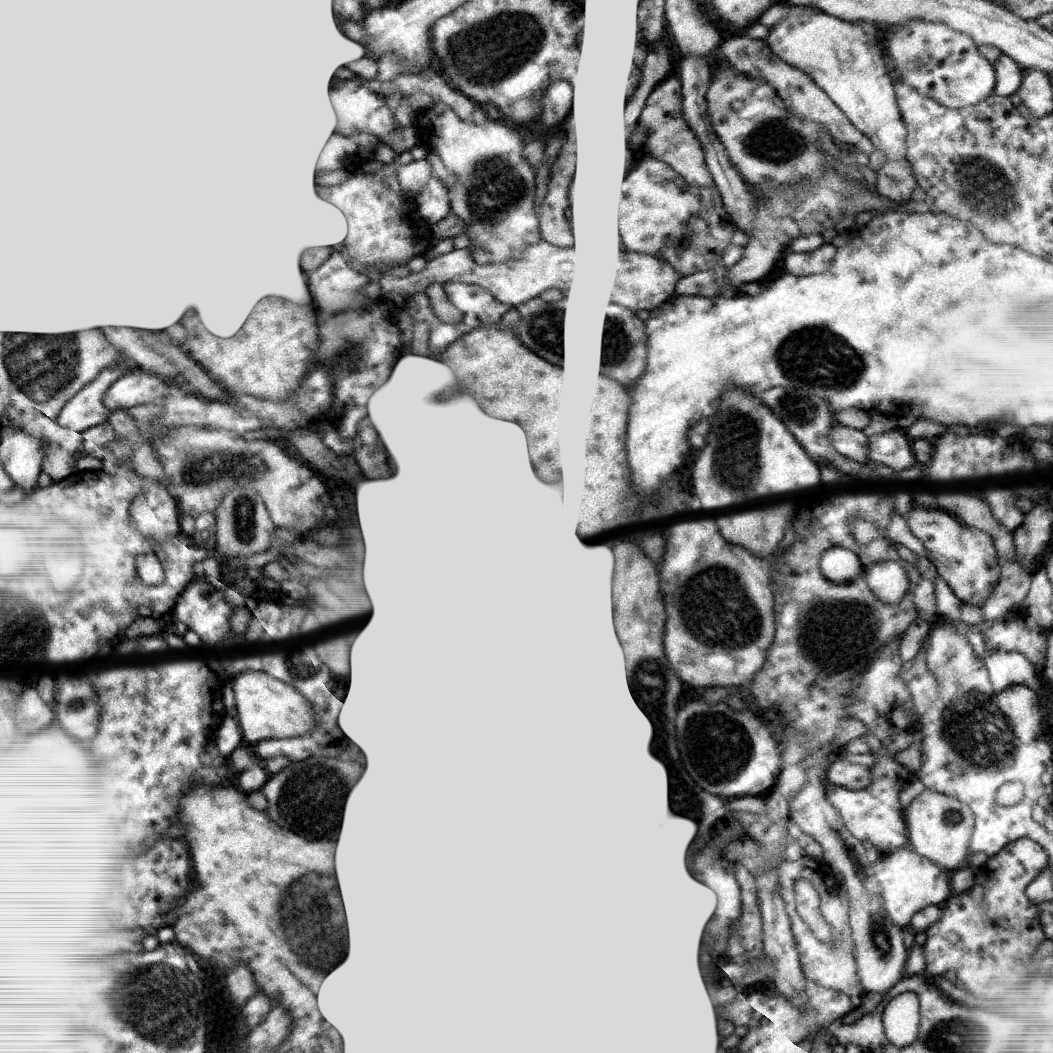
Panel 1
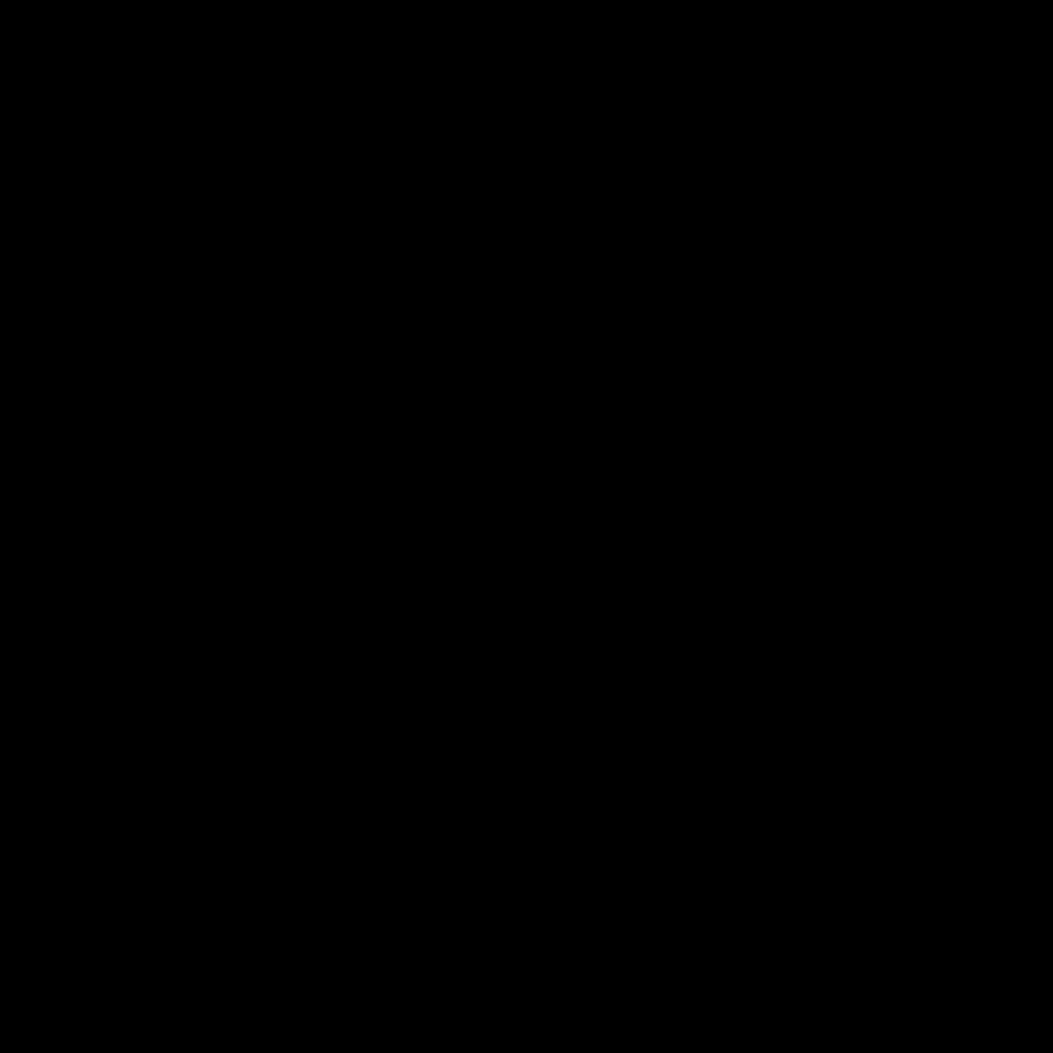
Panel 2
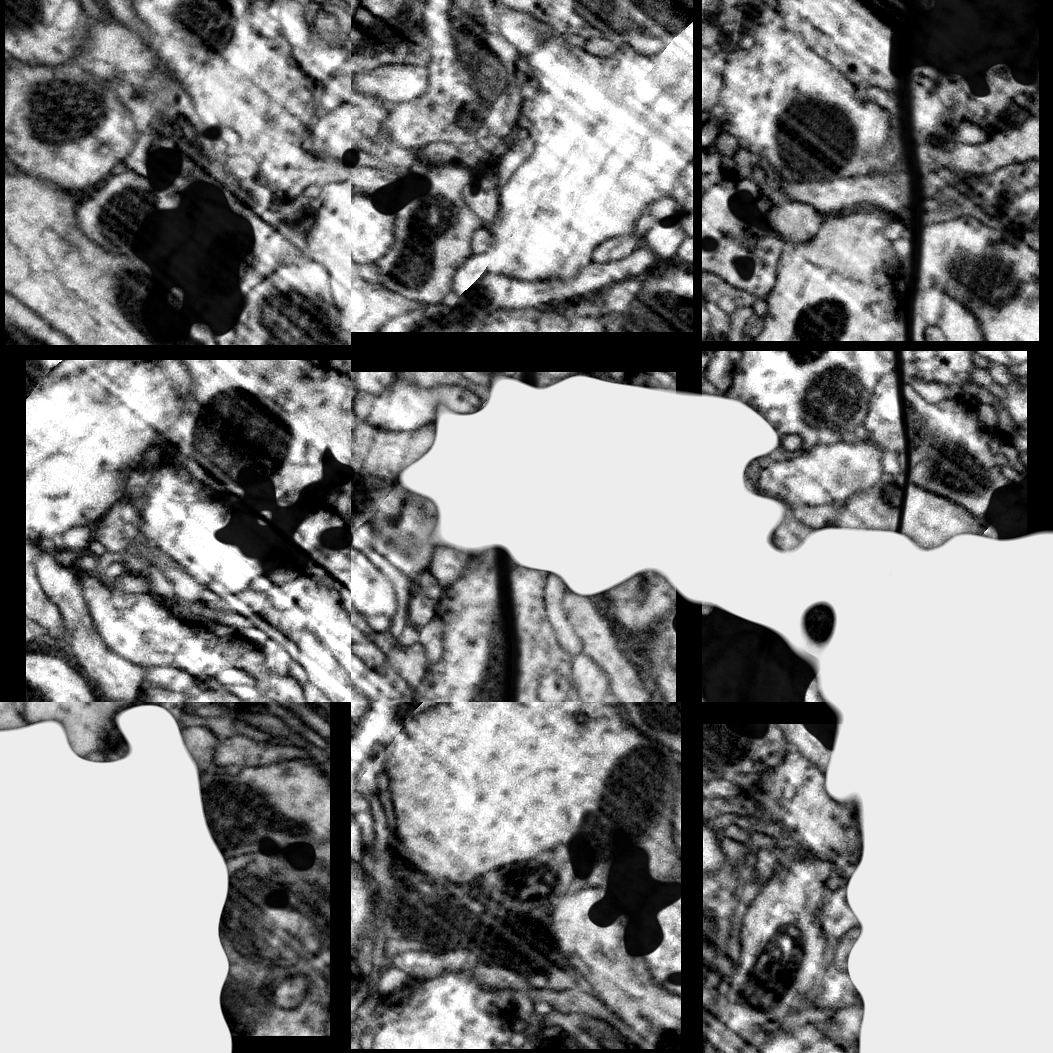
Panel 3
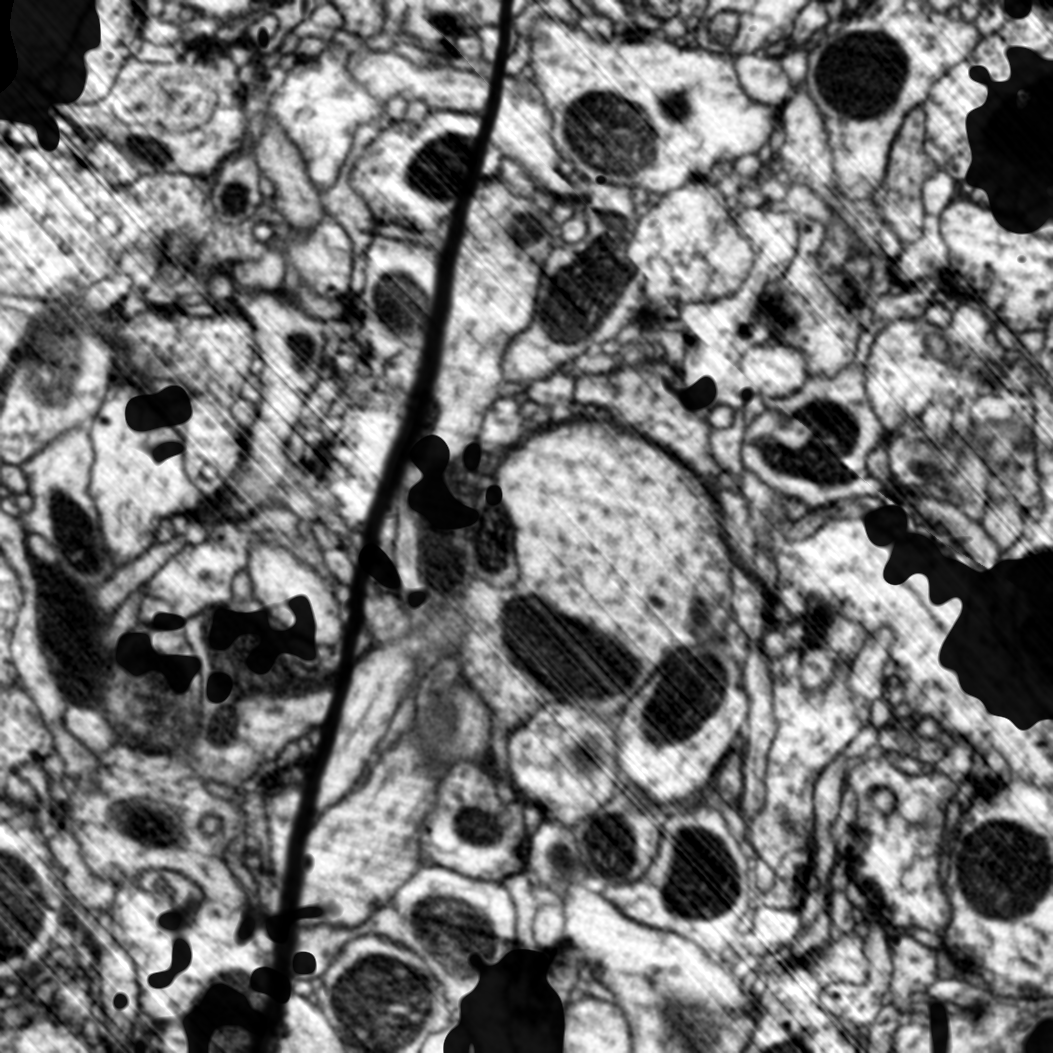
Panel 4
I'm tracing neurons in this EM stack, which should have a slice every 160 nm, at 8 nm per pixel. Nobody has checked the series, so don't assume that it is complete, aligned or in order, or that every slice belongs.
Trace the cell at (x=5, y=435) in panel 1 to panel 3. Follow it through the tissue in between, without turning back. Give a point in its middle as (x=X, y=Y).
(x=403, y=405)

